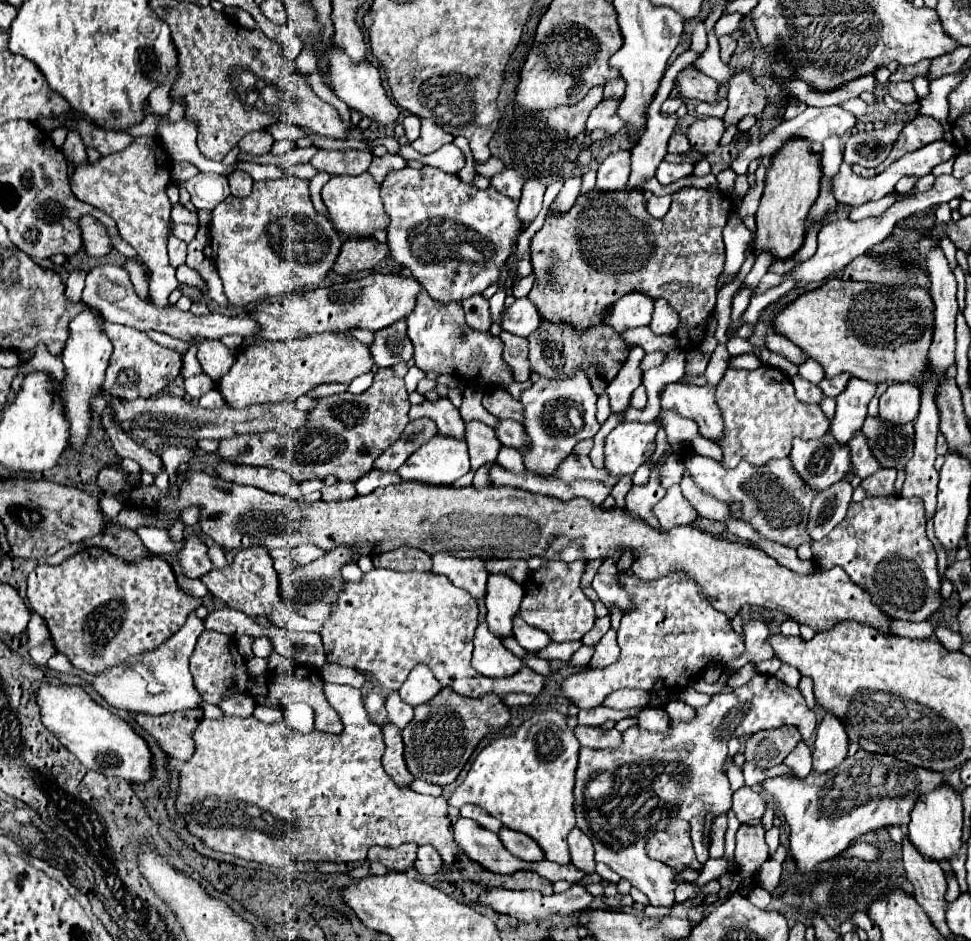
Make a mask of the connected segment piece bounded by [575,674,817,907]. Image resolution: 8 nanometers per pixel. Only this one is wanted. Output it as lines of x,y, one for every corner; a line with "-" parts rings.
759,674
759,676
755,676
755,678
753,678
749,684
745,684
745,686
739,686
739,688
729,690
729,692
715,694
715,696
711,698
711,702
709,702
705,708
699,708
699,710
697,710
697,718
695,718
691,724
675,724
675,722
673,722
671,732
669,732
667,736
661,736
661,734
655,734
655,732
643,732
643,730
631,726
631,728
627,728
627,730
623,732
623,748
617,748
617,750
593,750
593,748
581,748
581,750
579,750
577,782
575,782
575,812
577,812
577,826
579,826
579,828
581,828
581,830
593,840
595,860
607,864
607,866
609,866
611,870
615,870
621,878
629,880
635,888
639,888
643,894
647,894
647,898
649,898
651,905
662,907
671,907
675,905
677,878
697,878
699,872
697,872
695,868
689,868
689,866
683,868
683,870
679,872
679,870
671,868
669,864
659,864
659,862
651,860
651,858
647,856
647,852
645,852
645,844
649,842
649,838
651,838
657,830
663,830
669,822
673,822
673,820
687,820
687,822
691,824
691,836
693,836
693,844
695,844
695,852
697,852
697,856
699,856
699,862
705,864
705,862
709,860
709,832
711,832
711,824
713,824
713,820
715,820
717,816
723,816
723,814
727,814
727,812
731,810
731,796
733,796
733,790
731,790
731,784
729,784
727,774
723,772
723,764
725,764
725,759
728,757
727,743
729,738
731,738
731,736
753,734
753,732
763,730
763,728
779,728
779,726
787,726
787,724
789,724
789,726
795,726
795,728
801,732
803,740
809,740
811,734
813,734
815,728
817,728
817,718
815,718
815,714
807,708
805,698
803,698
803,694
799,692
799,688
791,688
791,686
787,686
787,684
785,684
783,680
779,680
777,676
765,676
765,674

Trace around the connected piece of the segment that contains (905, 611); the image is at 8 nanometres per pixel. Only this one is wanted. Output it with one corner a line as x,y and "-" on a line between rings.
889,496
889,498
865,498
863,502
851,502
843,522
837,524
831,530
831,534
827,534
823,540
811,542
813,562
819,570
841,566
855,584
871,592
875,604
883,612
887,612
889,618
923,622
935,612
939,612
943,606
943,596
939,592
941,578
937,572
937,552
925,534
925,522
927,516
923,510
923,500
919,498

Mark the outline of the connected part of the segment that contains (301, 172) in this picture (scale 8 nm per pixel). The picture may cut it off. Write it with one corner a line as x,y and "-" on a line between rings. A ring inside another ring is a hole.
310,163
294,165
288,169
289,175
294,175
307,180
311,180
317,173
318,171
315,170

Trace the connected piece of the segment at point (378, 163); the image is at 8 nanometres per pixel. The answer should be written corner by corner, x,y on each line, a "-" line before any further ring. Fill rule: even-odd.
385,154
385,156
381,156
381,158
373,158
373,162
371,162
371,166
369,166
369,172
371,172
371,176
375,176
375,180
379,180
379,184
381,184
389,172
401,170
401,168
405,168
405,164
407,164
407,162
405,162
401,156
397,156
397,154

